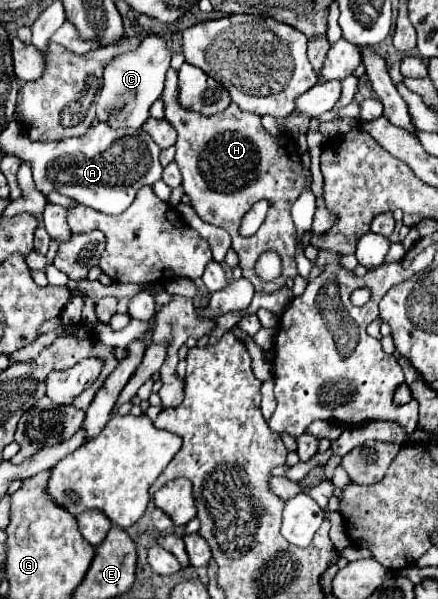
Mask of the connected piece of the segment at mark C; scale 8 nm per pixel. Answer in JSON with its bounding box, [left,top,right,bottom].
[97,35,173,129]

